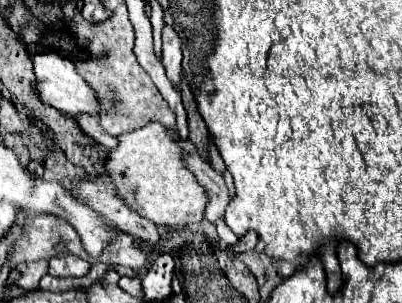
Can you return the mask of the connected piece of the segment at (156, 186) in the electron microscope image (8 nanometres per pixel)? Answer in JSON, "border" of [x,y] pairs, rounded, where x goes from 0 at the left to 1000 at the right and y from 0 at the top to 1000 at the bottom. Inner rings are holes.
{"border":[[[368,406],[358,426],[299,446],[294,485],[274,498],[264,558],[308,670],[343,710],[373,723],[393,749],[488,743],[507,723],[517,644],[507,611],[483,591],[458,538],[458,512],[483,498],[488,479],[473,459],[448,459],[433,426],[403,406]]]}

